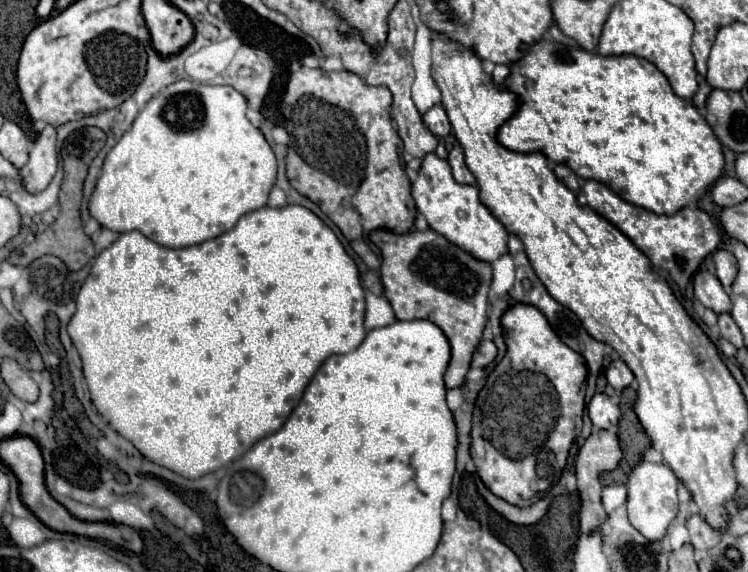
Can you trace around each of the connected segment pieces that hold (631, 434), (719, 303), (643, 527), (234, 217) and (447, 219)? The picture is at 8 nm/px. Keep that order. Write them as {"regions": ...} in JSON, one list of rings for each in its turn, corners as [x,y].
{"regions":[[[[626,388],[620,396],[620,410],[622,410],[622,418],[620,418],[620,446],[624,452],[624,460],[620,464],[620,472],[616,470],[614,474],[610,474],[610,478],[616,482],[624,482],[624,478],[628,476],[628,472],[632,470],[632,466],[642,460],[642,452],[644,448],[650,446],[650,438],[646,436],[646,432],[642,430],[632,406],[636,400],[636,390],[634,388]]],[[[706,268],[698,270],[694,276],[694,296],[710,310],[714,310],[716,314],[722,312],[730,312],[732,302],[728,298],[728,294],[724,292],[722,284],[718,284],[718,278],[714,274],[710,274]]],[[[642,460],[628,478],[628,516],[632,526],[642,532],[648,540],[660,540],[666,534],[668,524],[678,514],[676,486],[678,478],[666,464],[652,464]]],[[[178,80],[166,86],[108,152],[90,198],[90,214],[108,230],[138,230],[168,248],[194,246],[228,232],[242,214],[266,206],[276,182],[274,152],[264,134],[250,124],[246,110],[246,98],[232,86],[208,86],[194,80]]],[[[426,154],[420,174],[412,182],[412,198],[416,200],[418,212],[428,220],[432,230],[446,236],[446,240],[450,240],[452,244],[458,244],[458,248],[470,252],[476,260],[494,262],[498,260],[498,256],[504,256],[508,252],[508,232],[480,202],[478,188],[458,184],[452,178],[450,164],[446,160],[440,160],[436,154]]]]}

